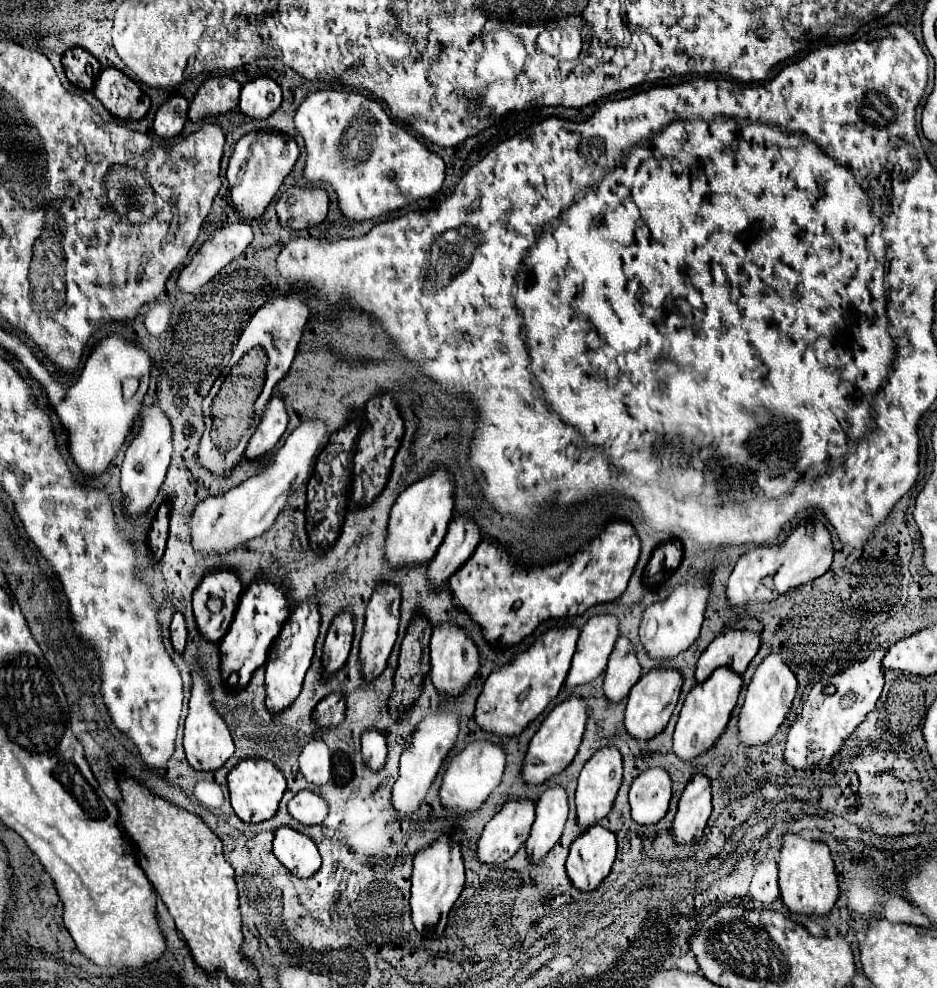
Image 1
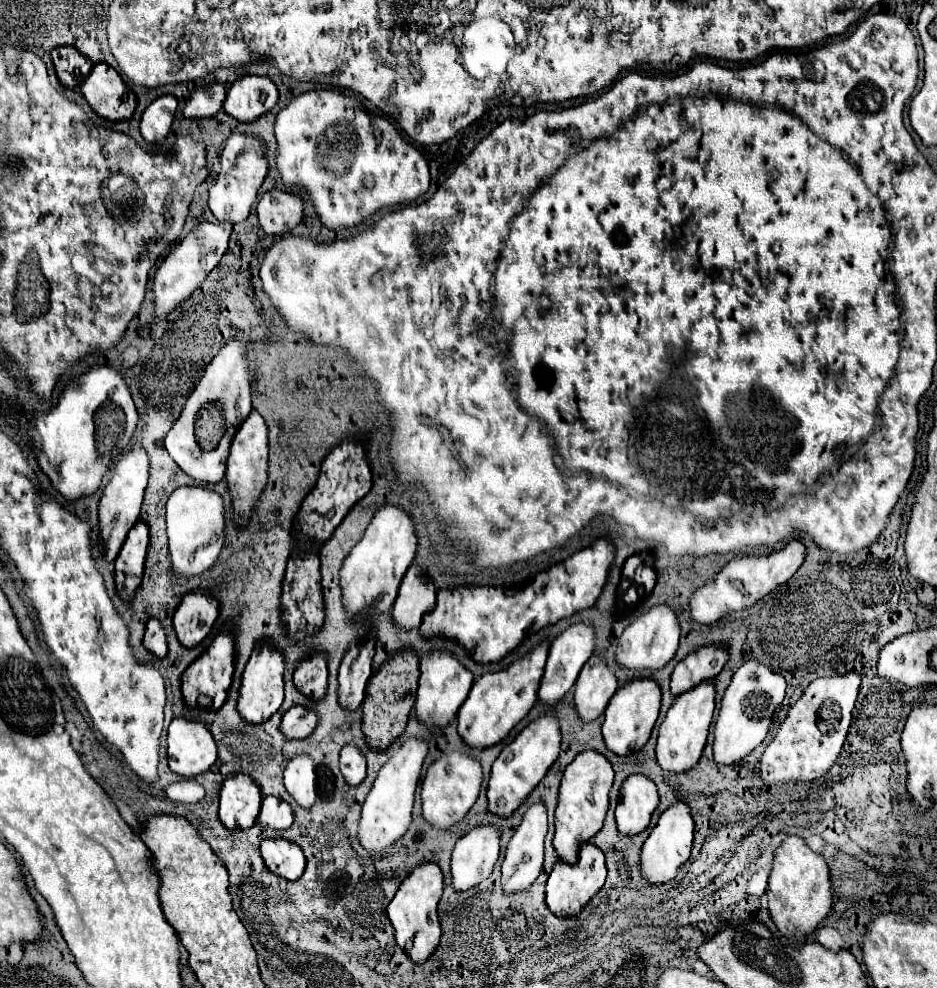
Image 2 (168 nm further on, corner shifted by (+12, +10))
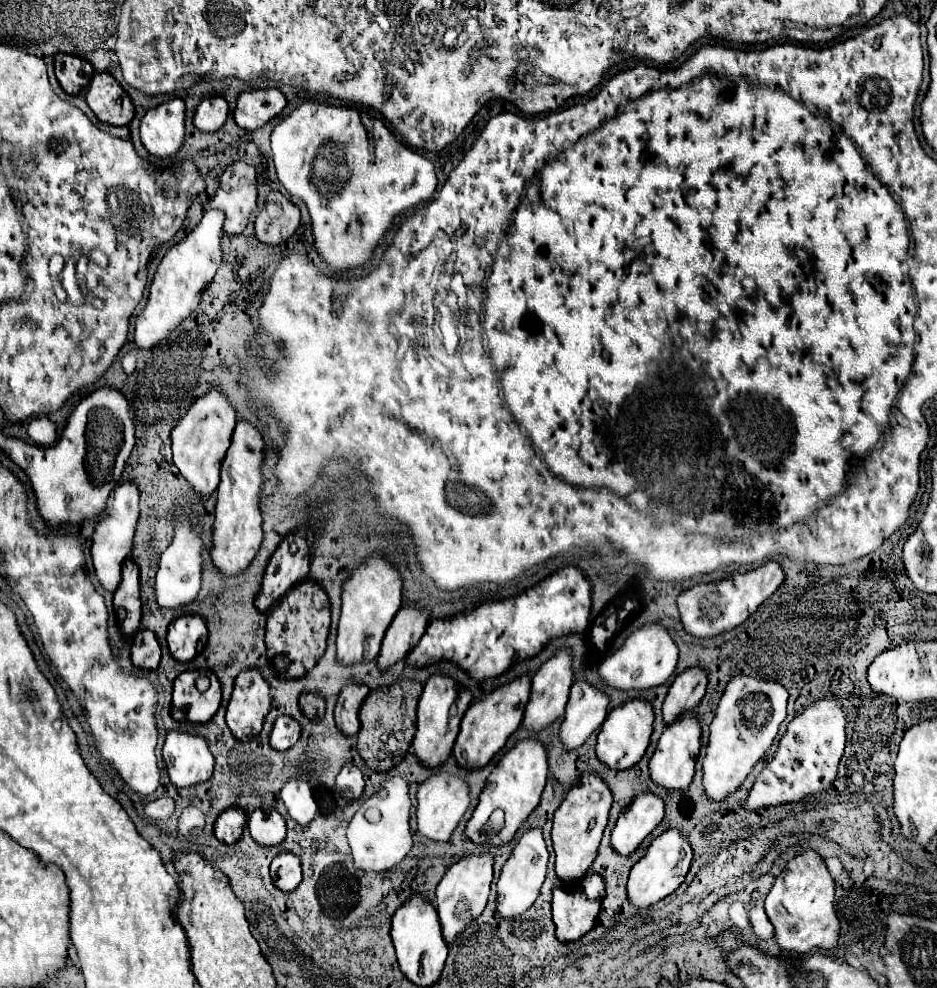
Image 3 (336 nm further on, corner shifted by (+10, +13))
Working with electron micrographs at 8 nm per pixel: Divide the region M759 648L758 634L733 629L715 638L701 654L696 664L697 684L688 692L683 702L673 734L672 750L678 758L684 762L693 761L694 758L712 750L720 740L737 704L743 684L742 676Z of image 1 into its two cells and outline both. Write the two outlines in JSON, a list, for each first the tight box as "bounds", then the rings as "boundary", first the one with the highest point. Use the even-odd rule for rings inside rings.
[{"bounds":[695,629,759,683],"boundary":[[[743,629],[723,633],[715,638],[699,657],[695,680],[697,683],[704,682],[717,668],[729,668],[743,676],[759,648],[758,634]]]},{"bounds":[673,668,743,762],"boundary":[[[717,668],[702,683],[697,683],[687,694],[683,702],[673,734],[673,752],[684,762],[693,761],[694,758],[712,750],[716,742],[727,727],[729,718],[735,709],[739,692],[743,684],[742,676],[729,668]]]}]

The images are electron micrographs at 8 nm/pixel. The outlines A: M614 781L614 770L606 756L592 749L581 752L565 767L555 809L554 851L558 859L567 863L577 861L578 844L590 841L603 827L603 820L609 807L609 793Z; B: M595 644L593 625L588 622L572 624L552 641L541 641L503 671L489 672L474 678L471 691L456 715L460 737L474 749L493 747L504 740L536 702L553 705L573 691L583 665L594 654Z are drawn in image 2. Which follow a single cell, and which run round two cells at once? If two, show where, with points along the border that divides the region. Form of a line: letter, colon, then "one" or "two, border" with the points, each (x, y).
A: one
B: two, border (551, 641), (538, 687), (538, 700)

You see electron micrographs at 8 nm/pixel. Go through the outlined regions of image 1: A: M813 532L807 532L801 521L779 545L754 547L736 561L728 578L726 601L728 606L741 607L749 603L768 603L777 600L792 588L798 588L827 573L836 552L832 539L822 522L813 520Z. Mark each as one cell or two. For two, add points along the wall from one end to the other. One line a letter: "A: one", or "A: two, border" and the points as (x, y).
A: one

